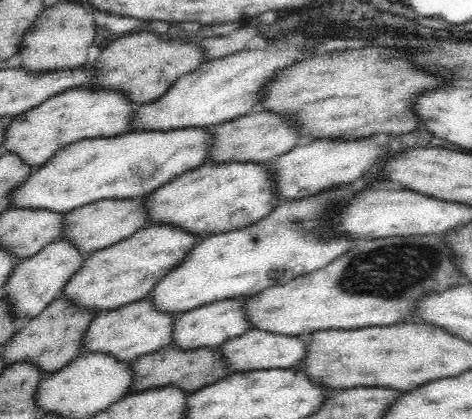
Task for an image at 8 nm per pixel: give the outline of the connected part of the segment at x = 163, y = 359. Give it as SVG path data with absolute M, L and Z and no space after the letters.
M170 343L150 354L139 356L131 364L134 369L131 392L174 384L191 393L206 385L216 383L231 373L230 365L226 363L220 347L182 349L182 347Z

